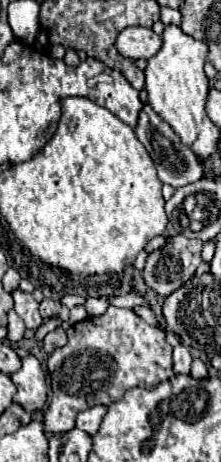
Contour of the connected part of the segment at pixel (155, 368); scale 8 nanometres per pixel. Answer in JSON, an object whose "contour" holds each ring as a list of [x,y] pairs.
{"contour":[[[108,306],[102,316],[88,316],[70,326],[68,344],[50,354],[48,372],[52,378],[52,402],[44,414],[48,434],[64,434],[74,428],[78,412],[96,404],[110,406],[134,386],[152,390],[158,382],[172,378],[172,346],[160,328],[146,324],[134,310]]]}

